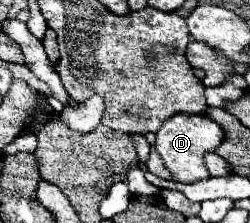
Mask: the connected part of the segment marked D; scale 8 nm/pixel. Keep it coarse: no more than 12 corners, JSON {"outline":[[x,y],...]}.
{"outline":[[174,114],[156,152],[178,182],[210,178],[206,152],[224,130],[206,114]]}

